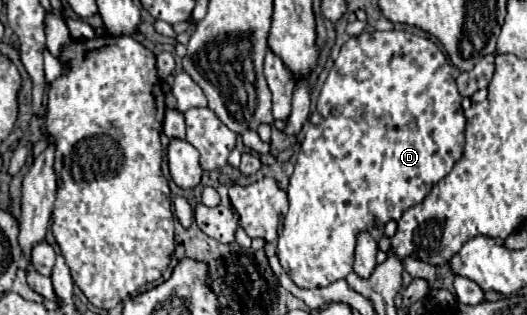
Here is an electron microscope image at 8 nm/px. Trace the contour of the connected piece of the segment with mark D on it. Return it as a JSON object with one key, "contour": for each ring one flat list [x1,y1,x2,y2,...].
{"contour":[[362,31,356,37,350,37,342,49,338,59,334,61,328,79,320,91,316,111,312,113,308,121,308,129,304,135,304,141,298,151,298,159,294,165,294,173,290,177,290,187,288,187,288,213,282,223,282,233,278,237,278,259,288,277,302,289,312,289,312,287,326,287,338,279,346,279,346,275,352,271,354,265,354,247,356,247,356,237,360,231,372,231,374,227,386,225,390,219,400,219,400,215,420,203,428,191,444,179,454,163,462,157,462,147,464,147,464,111,462,111,462,95,458,93,456,81,450,75,450,65,444,57,444,53,436,47,426,37,410,35,404,31]]}

